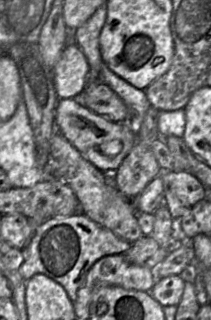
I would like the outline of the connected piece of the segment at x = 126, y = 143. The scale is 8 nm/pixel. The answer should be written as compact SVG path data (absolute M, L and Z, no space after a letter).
M73 98L59 99L55 113L56 130L104 173L118 169L136 144L136 133L127 123L113 122L79 104Z

